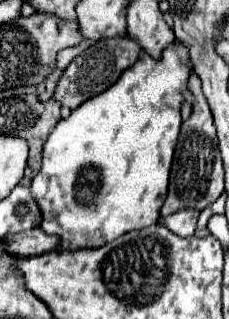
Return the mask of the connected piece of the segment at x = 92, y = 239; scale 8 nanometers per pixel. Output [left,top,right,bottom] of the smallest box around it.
[30,42,192,250]

